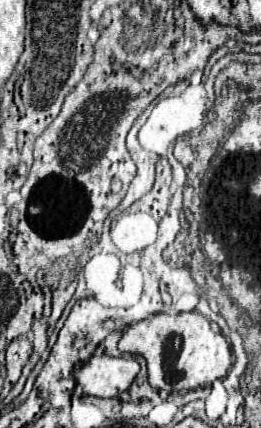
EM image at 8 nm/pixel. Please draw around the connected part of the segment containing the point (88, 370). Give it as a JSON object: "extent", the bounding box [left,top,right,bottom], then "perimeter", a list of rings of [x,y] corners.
{"extent":[74,355,140,399],"perimeter":[[[94,355],[74,371],[74,377],[86,395],[110,399],[128,391],[138,371],[140,363],[136,359]]]}

